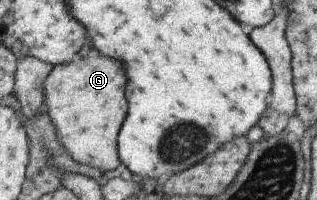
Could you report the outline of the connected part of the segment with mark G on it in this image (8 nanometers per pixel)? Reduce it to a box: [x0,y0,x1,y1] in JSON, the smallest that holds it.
[44,50,129,173]

